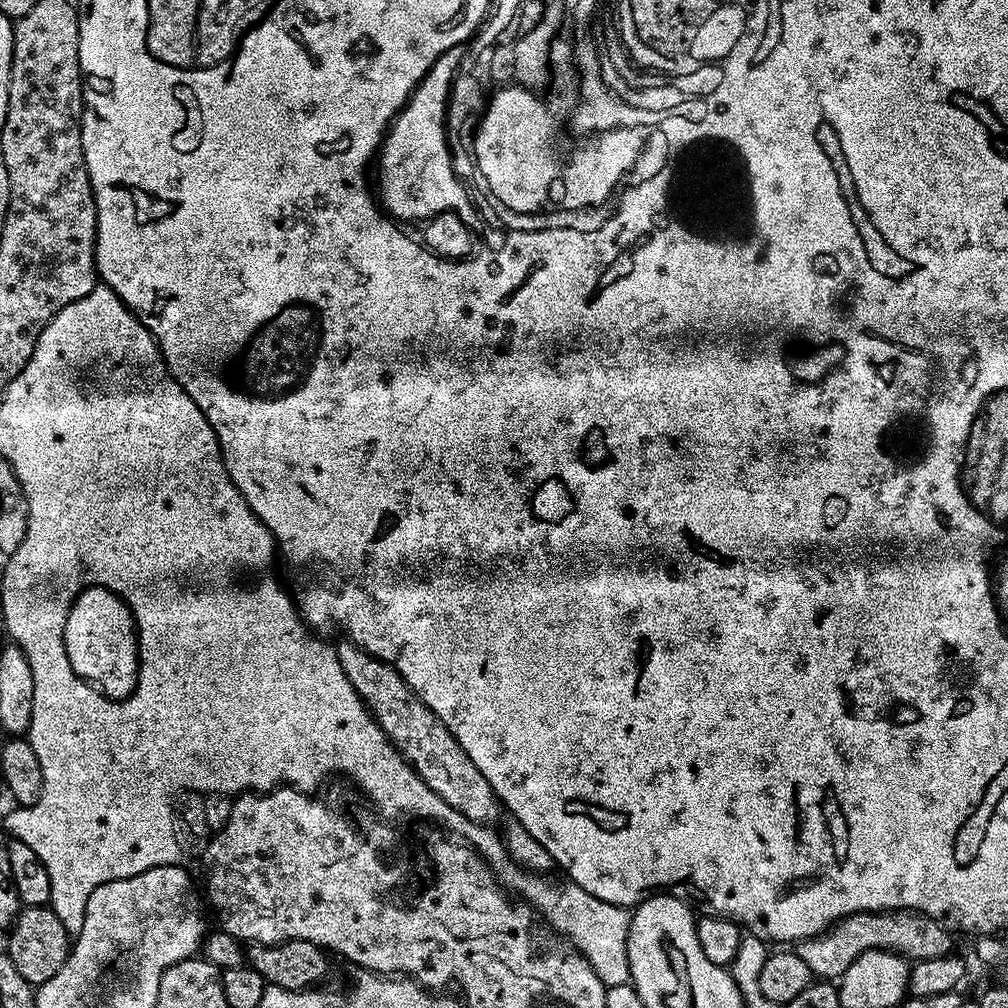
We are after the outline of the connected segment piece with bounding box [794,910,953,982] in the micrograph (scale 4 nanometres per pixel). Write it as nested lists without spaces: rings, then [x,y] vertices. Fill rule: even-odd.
[[[897,910],[894,912],[855,912],[837,920],[827,932],[801,940],[794,950],[806,966],[810,966],[813,977],[824,982],[839,981],[850,970],[850,966],[862,954],[870,950],[895,952],[909,961],[929,960],[949,955],[953,933],[939,920],[931,920],[920,912]]]

